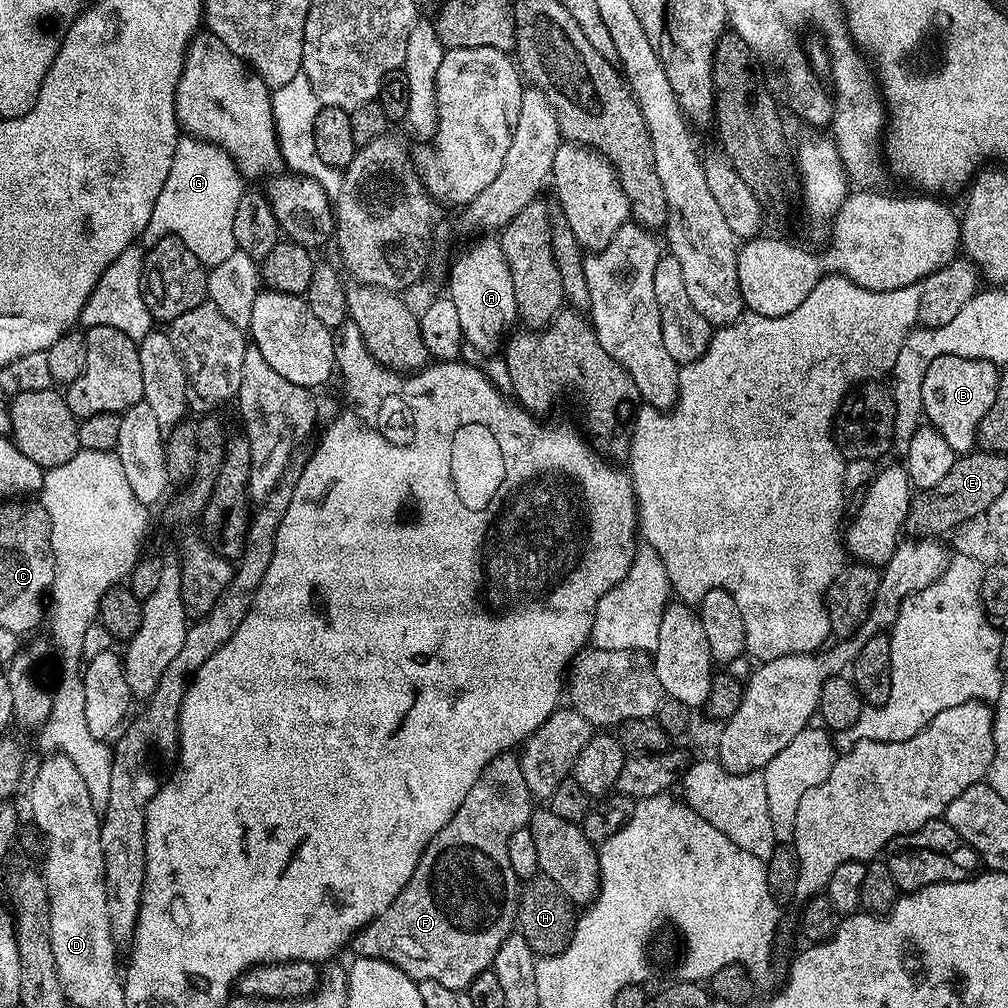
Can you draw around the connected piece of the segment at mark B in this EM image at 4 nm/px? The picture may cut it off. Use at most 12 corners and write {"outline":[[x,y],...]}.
{"outline":[[985,360],[927,361],[920,402],[950,450],[970,453],[1000,372]]}

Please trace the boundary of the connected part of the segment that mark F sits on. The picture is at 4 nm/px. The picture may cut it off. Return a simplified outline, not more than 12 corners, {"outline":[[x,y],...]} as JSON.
{"outline":[[484,767],[402,894],[350,941],[467,990],[513,935],[534,797]]}

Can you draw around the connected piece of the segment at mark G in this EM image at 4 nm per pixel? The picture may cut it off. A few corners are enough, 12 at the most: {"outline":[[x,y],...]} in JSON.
{"outline":[[181,135],[142,237],[177,236],[206,266],[230,258],[245,177]]}

